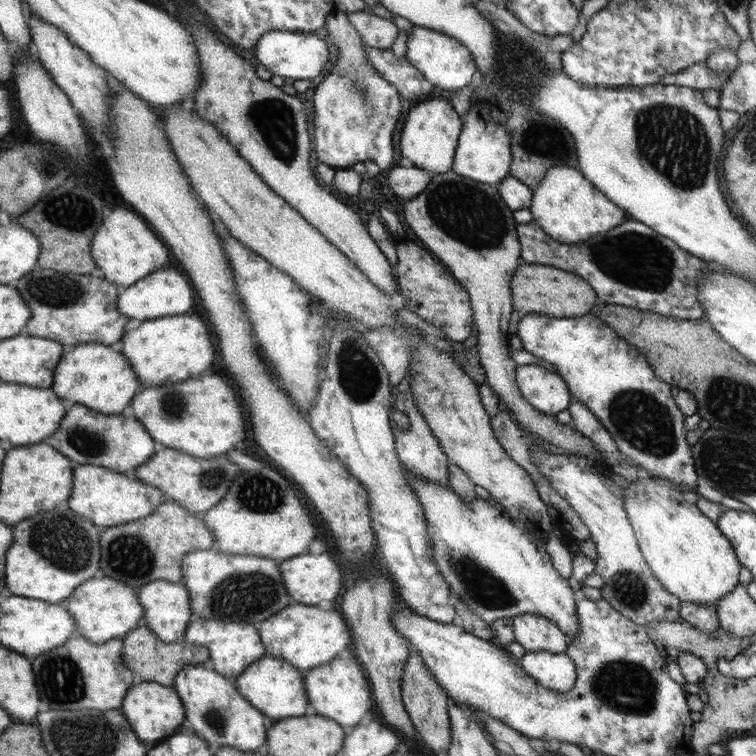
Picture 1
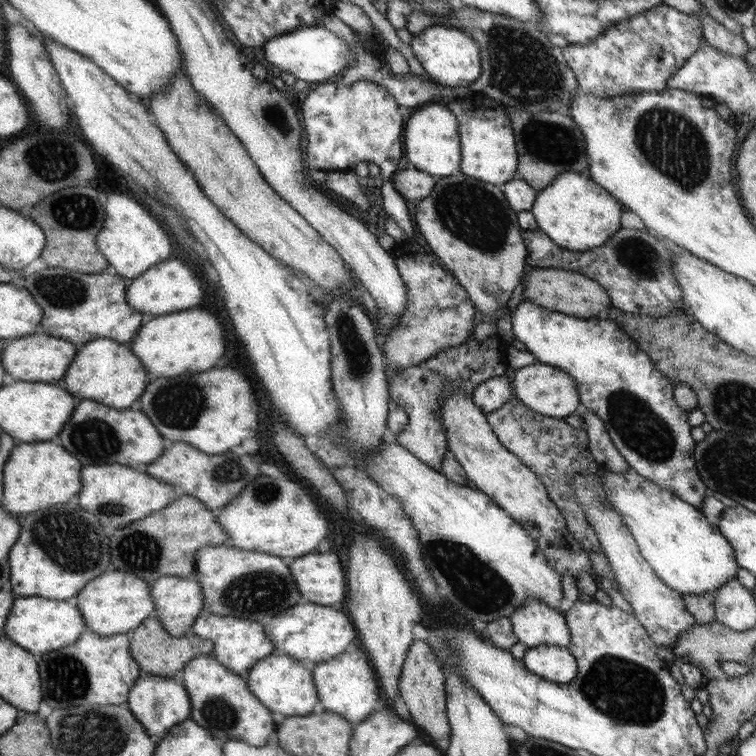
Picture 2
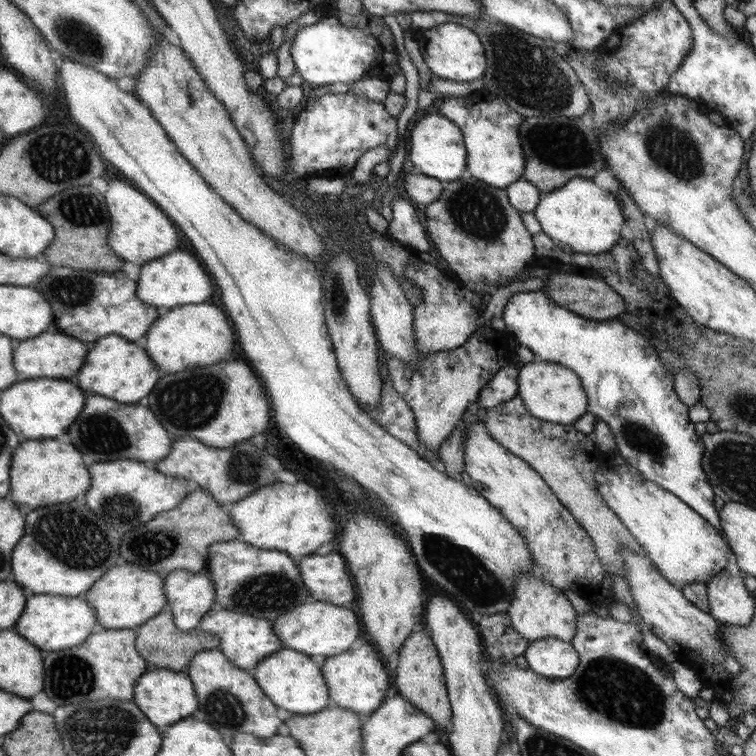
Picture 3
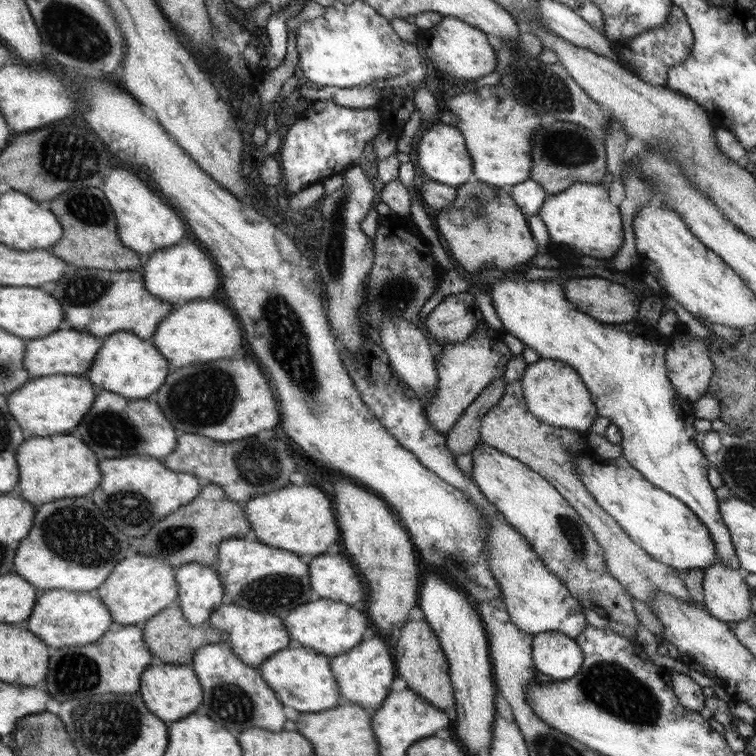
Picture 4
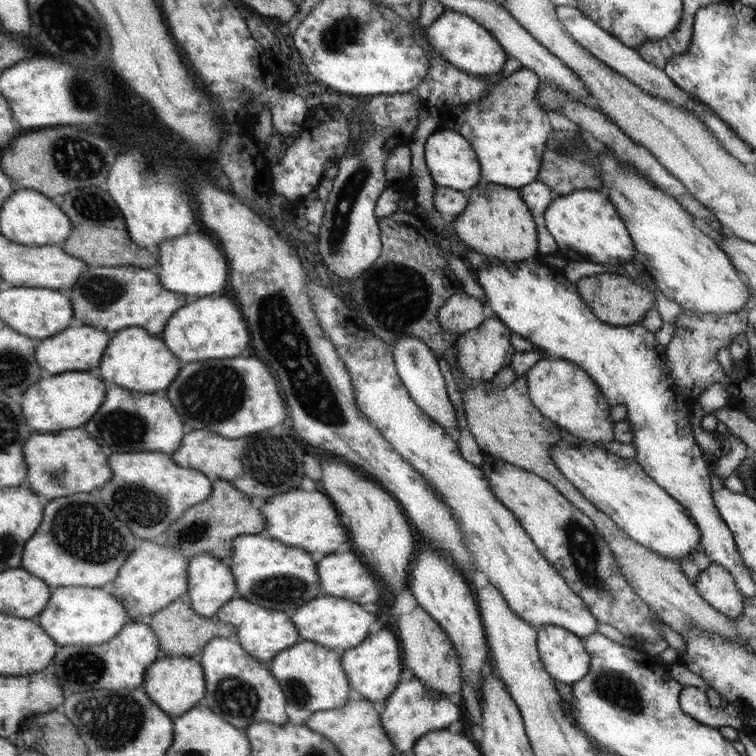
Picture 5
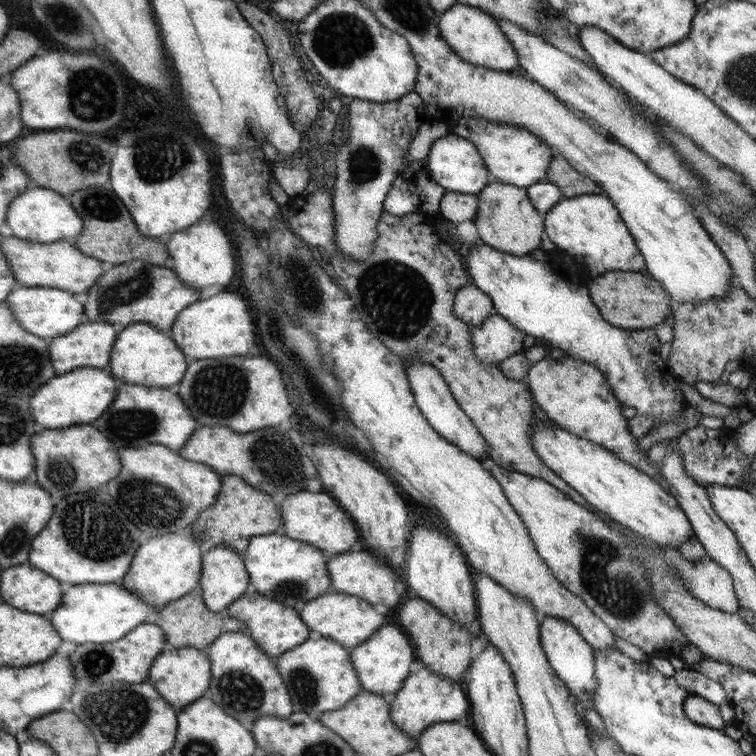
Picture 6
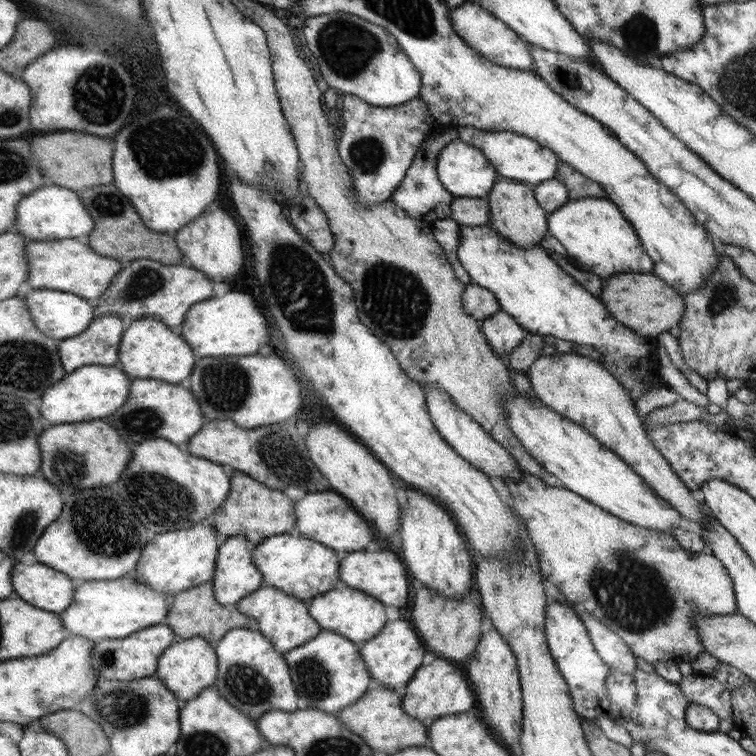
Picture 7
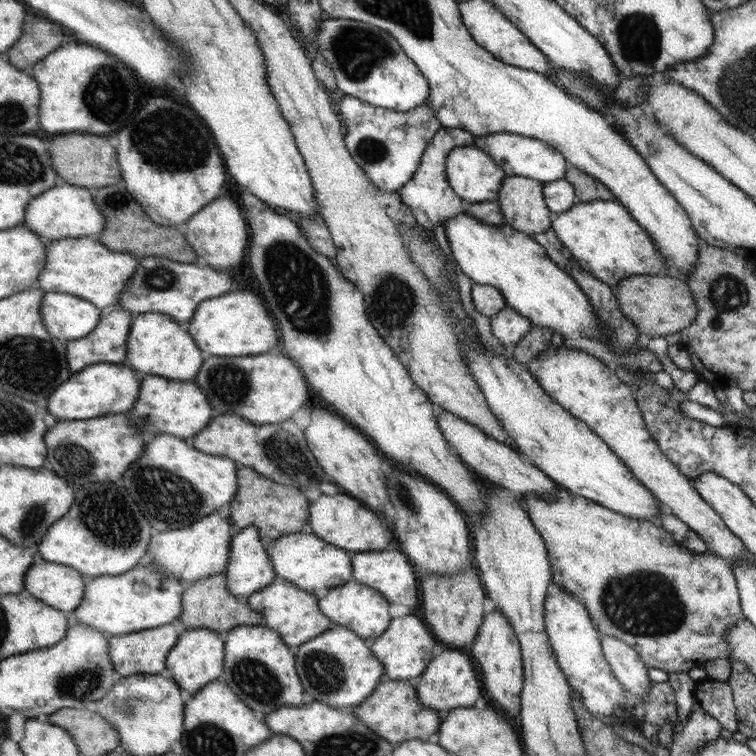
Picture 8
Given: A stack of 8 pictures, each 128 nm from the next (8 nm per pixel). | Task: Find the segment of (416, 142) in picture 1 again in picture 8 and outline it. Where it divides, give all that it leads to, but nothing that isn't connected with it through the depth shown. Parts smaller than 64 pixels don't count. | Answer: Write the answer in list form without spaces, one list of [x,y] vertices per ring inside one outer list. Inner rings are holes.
[[[472,144],[467,147],[456,147],[448,153],[445,162],[446,178],[450,183],[450,188],[465,203],[485,203],[486,201],[497,200],[507,175],[489,153],[474,147]]]

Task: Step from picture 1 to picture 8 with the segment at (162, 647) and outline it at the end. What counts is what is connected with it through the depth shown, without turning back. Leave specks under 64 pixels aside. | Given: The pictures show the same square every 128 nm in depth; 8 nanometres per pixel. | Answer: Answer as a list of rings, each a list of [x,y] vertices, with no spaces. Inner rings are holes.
[[[219,573],[209,579],[198,580],[197,583],[189,584],[183,594],[183,612],[180,619],[184,628],[210,628],[222,635],[228,634],[233,628],[242,625],[266,626],[265,617],[262,613],[251,607],[245,599],[237,598],[229,591],[229,578],[225,573]]]

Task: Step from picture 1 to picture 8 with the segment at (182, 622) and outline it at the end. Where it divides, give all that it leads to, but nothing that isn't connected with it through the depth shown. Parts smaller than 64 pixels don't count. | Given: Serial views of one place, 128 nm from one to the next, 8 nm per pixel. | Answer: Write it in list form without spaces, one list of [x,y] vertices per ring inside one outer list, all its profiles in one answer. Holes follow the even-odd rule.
[[[250,526],[233,536],[232,552],[226,568],[229,591],[240,599],[269,587],[277,578],[269,556],[268,541],[261,537],[261,530]]]

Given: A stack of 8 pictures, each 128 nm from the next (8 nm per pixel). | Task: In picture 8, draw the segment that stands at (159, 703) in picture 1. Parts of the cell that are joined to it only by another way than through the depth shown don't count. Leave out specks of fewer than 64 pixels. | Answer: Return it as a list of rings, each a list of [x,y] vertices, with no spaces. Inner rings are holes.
[[[192,628],[184,631],[167,660],[166,674],[172,677],[182,690],[196,695],[206,684],[220,678],[225,670],[225,641],[222,634],[210,628]]]

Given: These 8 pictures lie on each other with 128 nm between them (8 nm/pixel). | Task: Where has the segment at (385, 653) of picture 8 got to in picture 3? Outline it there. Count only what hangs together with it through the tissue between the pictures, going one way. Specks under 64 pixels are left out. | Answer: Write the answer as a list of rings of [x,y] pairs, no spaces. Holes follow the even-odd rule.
[[[370,644],[356,645],[341,655],[319,660],[326,683],[330,688],[332,705],[350,709],[360,715],[373,713],[380,706],[386,688],[390,688],[390,678],[378,656],[378,651]]]

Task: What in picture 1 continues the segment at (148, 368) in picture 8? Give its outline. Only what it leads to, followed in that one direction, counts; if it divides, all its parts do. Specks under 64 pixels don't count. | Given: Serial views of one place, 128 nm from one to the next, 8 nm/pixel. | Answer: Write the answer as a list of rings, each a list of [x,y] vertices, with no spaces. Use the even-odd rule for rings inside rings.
[[[81,344],[64,348],[61,362],[57,364],[56,371],[53,374],[52,389],[67,405],[84,404],[88,408],[105,414],[120,414],[132,402],[133,396],[137,394],[138,388],[140,388],[136,374],[124,353],[114,351],[106,344]]]

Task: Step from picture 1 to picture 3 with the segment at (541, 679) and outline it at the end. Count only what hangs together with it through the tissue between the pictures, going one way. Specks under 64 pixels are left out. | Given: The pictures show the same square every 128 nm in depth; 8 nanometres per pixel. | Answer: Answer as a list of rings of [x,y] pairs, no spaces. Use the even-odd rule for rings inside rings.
[[[557,638],[530,641],[524,657],[532,672],[549,679],[568,678],[580,664],[580,654],[574,646]]]

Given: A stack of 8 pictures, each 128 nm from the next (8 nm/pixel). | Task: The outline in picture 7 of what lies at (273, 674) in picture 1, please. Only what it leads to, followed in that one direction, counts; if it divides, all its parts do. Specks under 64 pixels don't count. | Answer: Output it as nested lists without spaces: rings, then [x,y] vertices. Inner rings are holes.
[[[322,629],[316,638],[302,647],[284,653],[284,661],[290,669],[290,678],[303,707],[317,708],[337,714],[365,695],[373,685],[372,673],[359,644],[336,632]]]

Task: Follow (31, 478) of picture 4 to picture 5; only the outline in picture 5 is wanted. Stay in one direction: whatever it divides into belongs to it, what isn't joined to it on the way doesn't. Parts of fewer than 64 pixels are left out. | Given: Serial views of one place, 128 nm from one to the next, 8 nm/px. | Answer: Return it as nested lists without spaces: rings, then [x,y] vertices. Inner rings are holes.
[[[84,430],[34,434],[26,442],[28,476],[26,485],[43,500],[52,500],[76,492],[92,492],[112,478],[108,468],[108,456]],[[78,452],[78,454],[74,454]],[[72,488],[72,490],[70,490]]]

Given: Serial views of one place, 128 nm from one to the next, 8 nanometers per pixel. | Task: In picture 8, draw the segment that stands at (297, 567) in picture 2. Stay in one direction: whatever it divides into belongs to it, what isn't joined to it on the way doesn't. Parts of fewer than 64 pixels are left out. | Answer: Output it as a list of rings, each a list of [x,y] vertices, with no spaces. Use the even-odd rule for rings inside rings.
[[[388,550],[388,552],[358,552],[354,553],[352,565],[354,569],[353,581],[366,585],[382,593],[382,596],[389,600],[390,604],[404,604],[410,609],[418,604],[418,582],[414,576],[414,568],[408,556],[398,550]]]

